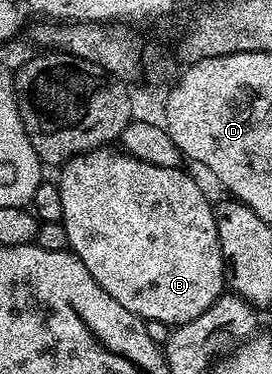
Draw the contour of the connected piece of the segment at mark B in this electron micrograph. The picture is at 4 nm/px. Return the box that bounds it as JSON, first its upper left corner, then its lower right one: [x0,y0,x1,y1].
[58,147,225,327]

